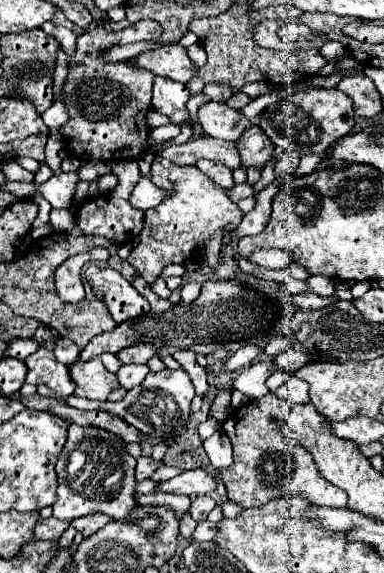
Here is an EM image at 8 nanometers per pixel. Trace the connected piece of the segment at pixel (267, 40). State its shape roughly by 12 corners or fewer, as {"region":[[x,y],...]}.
{"region":[[264,20],[254,30],[262,48],[282,48],[276,20]]}

